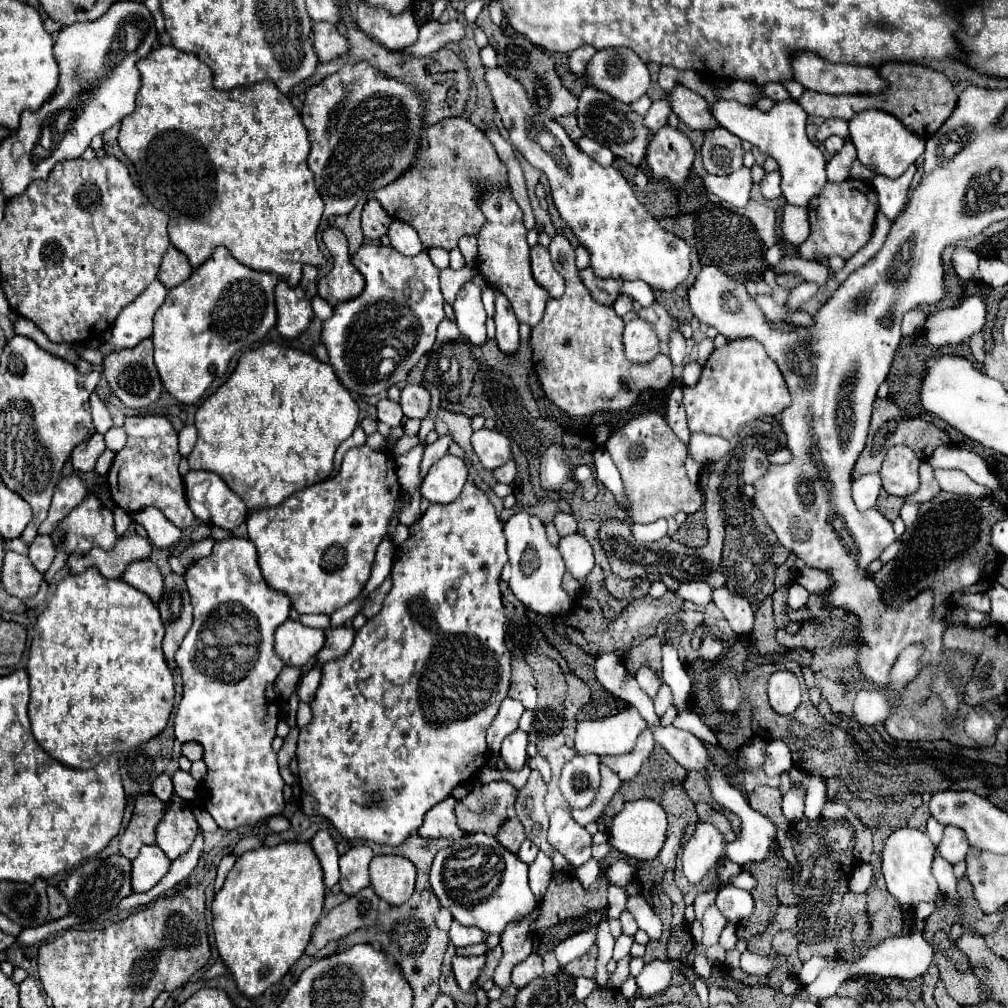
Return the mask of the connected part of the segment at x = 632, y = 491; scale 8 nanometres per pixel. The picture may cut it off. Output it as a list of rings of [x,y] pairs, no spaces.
[[[643,413],[619,427],[607,441],[607,451],[625,483],[629,501],[629,519],[633,523],[651,523],[661,517],[675,517],[679,511],[691,515],[703,505],[697,485],[685,473],[687,447],[677,439],[659,413]]]

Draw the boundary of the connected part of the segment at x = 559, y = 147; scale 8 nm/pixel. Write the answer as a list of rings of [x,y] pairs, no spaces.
[[[499,66],[485,69],[485,77],[503,125],[509,129],[511,143],[533,167],[547,175],[553,203],[561,219],[579,239],[579,245],[587,249],[591,257],[589,267],[595,275],[623,281],[641,279],[653,291],[677,289],[691,269],[689,245],[659,227],[615,167],[601,167],[569,139],[557,121],[537,115],[517,79],[509,77]]]

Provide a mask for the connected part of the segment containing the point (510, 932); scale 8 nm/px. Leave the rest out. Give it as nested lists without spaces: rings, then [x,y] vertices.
[[[535,907],[529,915],[525,915],[523,919],[519,921],[511,921],[505,931],[501,933],[501,947],[503,947],[503,957],[495,969],[495,975],[493,975],[493,981],[499,985],[499,987],[507,987],[511,985],[511,969],[521,963],[533,949],[533,943],[531,943],[531,929],[529,929],[529,923],[539,915],[539,909]]]

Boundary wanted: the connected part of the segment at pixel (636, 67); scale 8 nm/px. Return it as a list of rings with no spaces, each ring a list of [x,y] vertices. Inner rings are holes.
[[[611,47],[611,49],[597,51],[597,55],[593,55],[593,59],[591,59],[591,65],[587,65],[585,79],[587,79],[587,85],[593,85],[595,89],[599,89],[623,103],[637,101],[641,95],[647,93],[649,83],[651,83],[647,65],[627,47],[617,47],[617,49]]]

